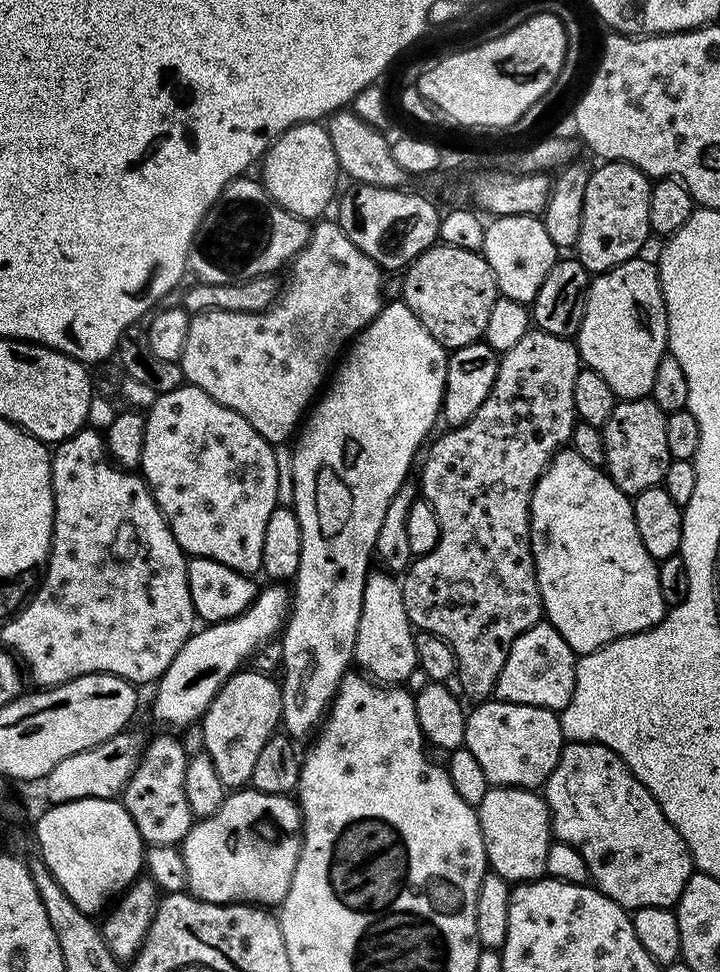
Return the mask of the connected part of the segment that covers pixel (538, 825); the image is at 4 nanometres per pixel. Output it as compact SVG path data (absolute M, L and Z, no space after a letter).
M492 786L475 810L490 871L506 878L513 886L527 884L528 881L541 879L545 875L546 853L550 851L554 837L552 815L539 791Z

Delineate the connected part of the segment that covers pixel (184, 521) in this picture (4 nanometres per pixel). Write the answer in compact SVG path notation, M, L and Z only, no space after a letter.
M185 383L183 388L170 390L169 392L159 393L155 397L152 409L147 409L144 418L144 445L142 446L142 458L140 459L139 471L148 484L148 489L152 491L154 502L162 510L162 514L168 519L170 530L178 542L178 546L189 557L195 558L205 556L214 562L222 562L222 566L230 566L230 570L238 570L245 574L256 574L260 572L260 563L262 562L262 541L266 535L266 522L270 514L278 507L276 495L278 494L278 462L274 462L274 447L269 444L242 414L222 406L206 390L198 390L194 385Z

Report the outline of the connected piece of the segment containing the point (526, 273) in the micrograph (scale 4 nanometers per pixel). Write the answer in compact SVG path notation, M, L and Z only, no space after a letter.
M498 216L486 227L482 255L496 279L497 293L519 304L531 305L538 286L546 282L546 274L556 265L558 250L550 242L540 216Z

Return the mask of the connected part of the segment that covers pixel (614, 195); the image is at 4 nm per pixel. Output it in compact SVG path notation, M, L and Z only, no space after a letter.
M604 162L601 168L591 169L586 182L586 202L582 206L582 230L578 234L578 242L574 249L575 255L586 266L589 273L599 274L608 272L627 260L635 260L652 232L650 226L650 194L653 181L644 173L639 172L634 166L619 162Z

